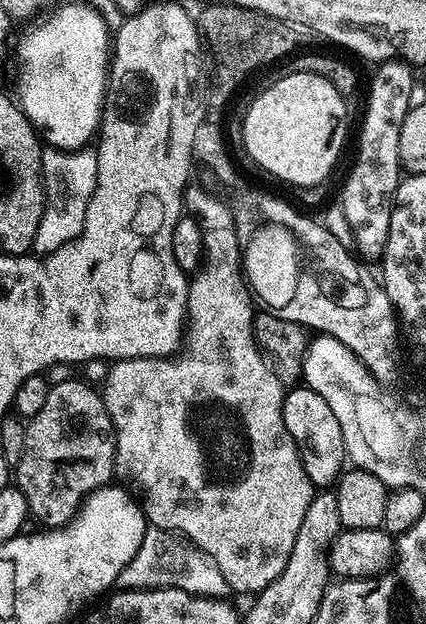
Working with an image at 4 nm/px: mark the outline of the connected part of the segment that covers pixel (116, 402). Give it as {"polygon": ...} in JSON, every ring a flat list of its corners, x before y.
{"polygon":[[186,187,183,193,183,208,188,215,197,220,205,238,205,250,200,268,192,273,189,280,189,297,185,314,187,327,183,332,183,347,170,356,137,356,134,360,118,360,108,365,109,373,105,376,103,395,107,414,113,423,113,470,116,479,127,486,129,492,139,495,139,503,145,513,146,521,152,527,165,528,168,532,180,534,190,544,195,545,200,552,206,552,219,566,219,574,227,578,230,589,236,592,262,592,267,585,273,584,279,574,287,566,291,558,291,546,295,546,295,534,299,534,299,526,303,526,303,514,307,514,307,506,311,506,315,489,307,478,307,470,303,470,303,462,299,458,299,450,283,422,283,402,287,391,282,377,275,371,272,363,263,355,253,336,253,318,255,315,254,297,245,279,242,269,242,248,236,234,236,224,233,221,233,210,228,203,201,188]]}

